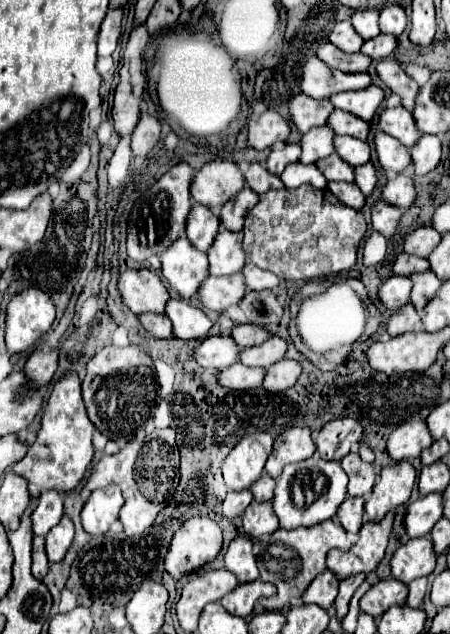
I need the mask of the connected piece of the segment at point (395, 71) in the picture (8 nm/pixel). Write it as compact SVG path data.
M386 57L376 65L376 71L378 71L380 79L392 89L392 93L402 97L402 105L408 111L414 111L414 99L420 91L420 85L410 75L404 73L402 63L396 61L394 57Z

